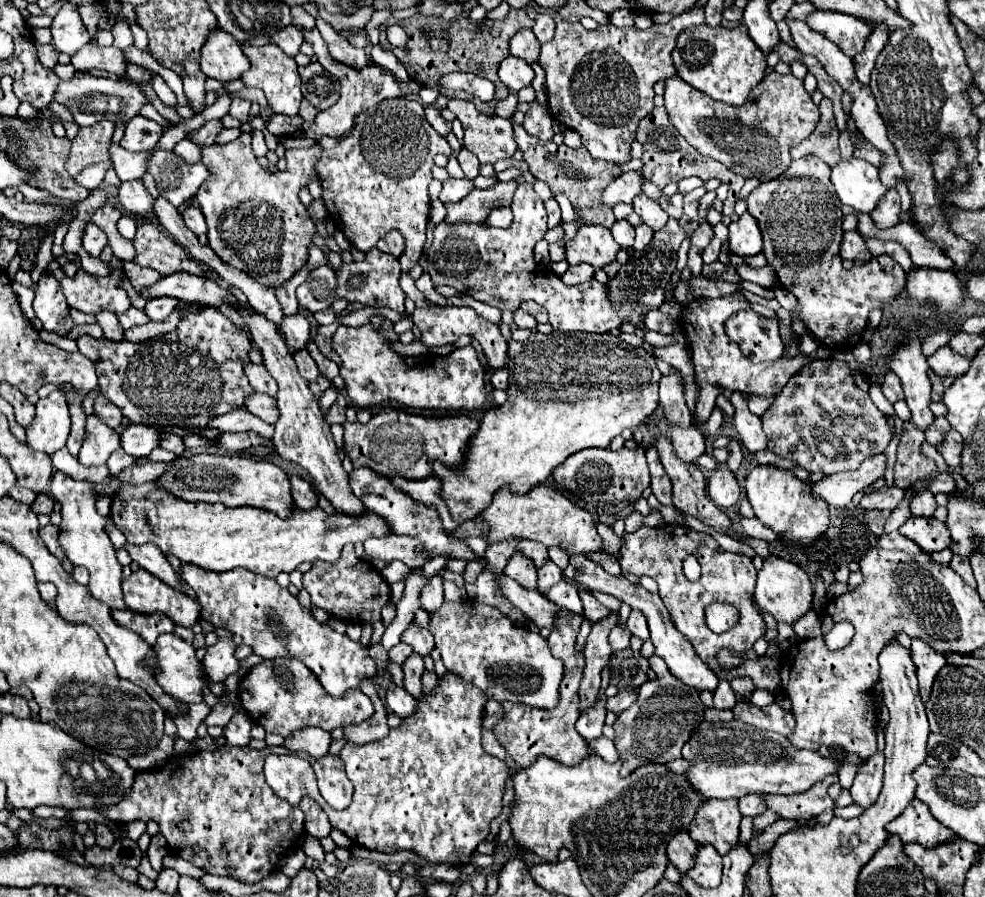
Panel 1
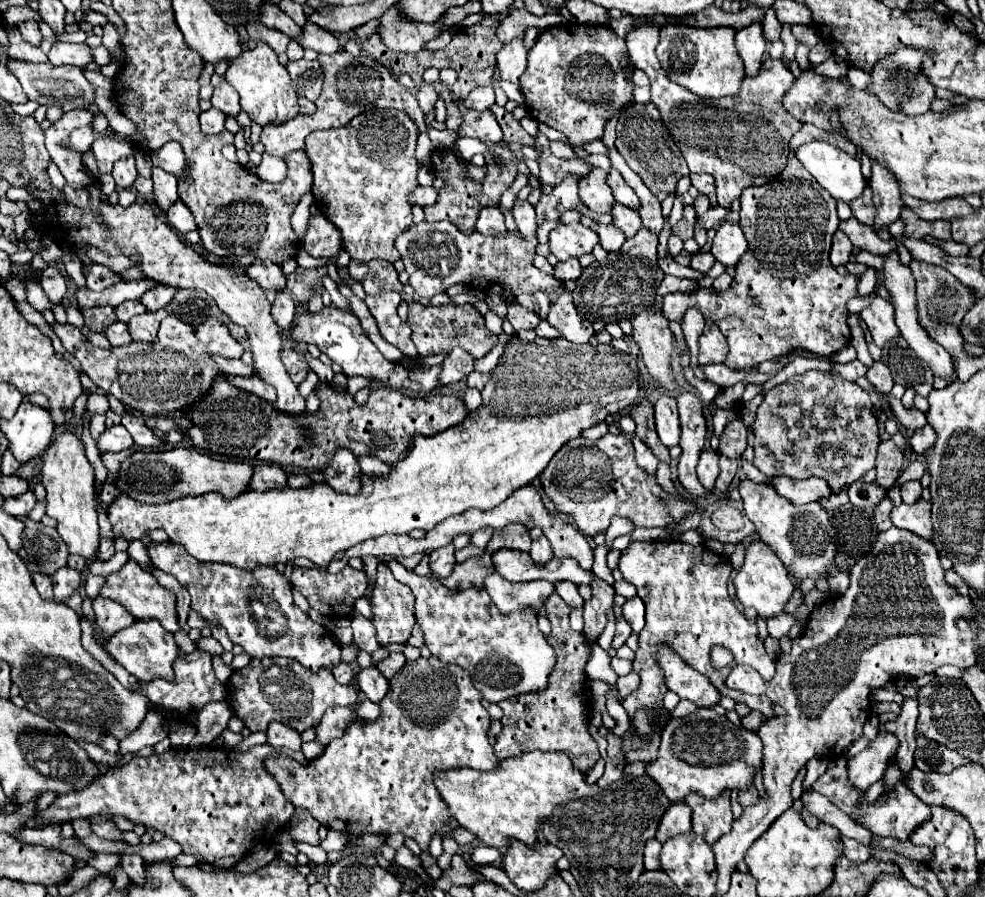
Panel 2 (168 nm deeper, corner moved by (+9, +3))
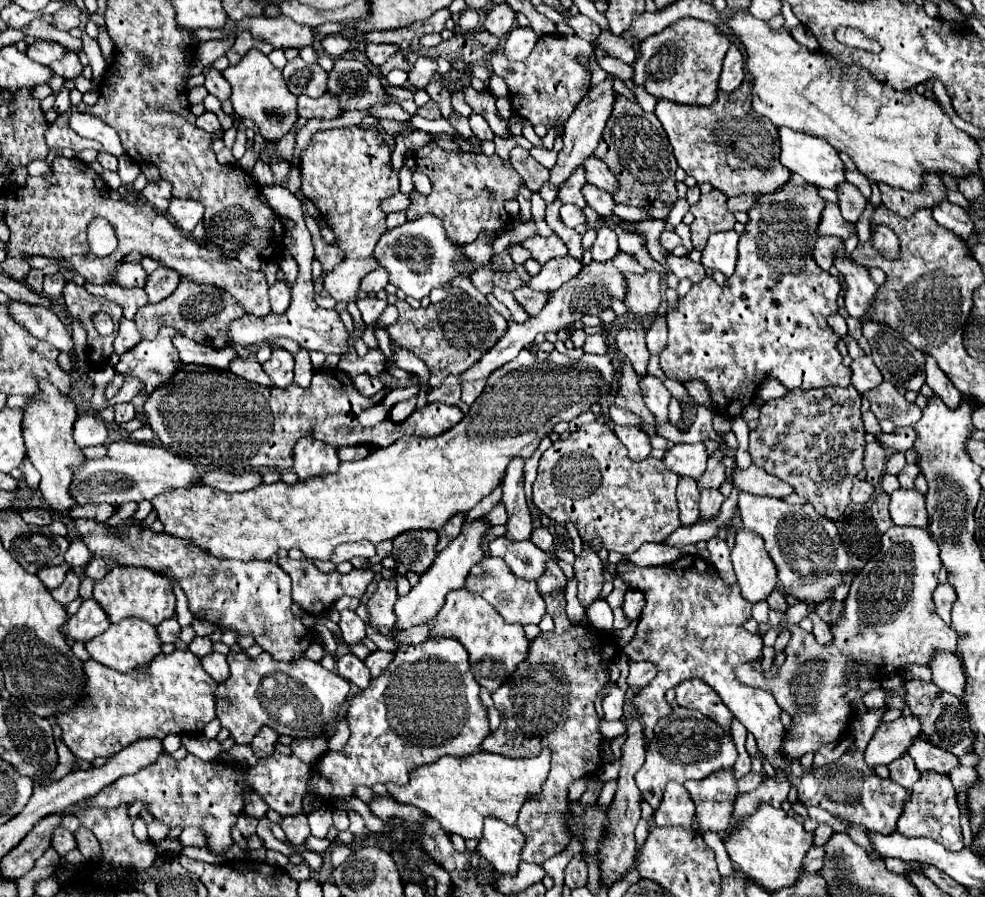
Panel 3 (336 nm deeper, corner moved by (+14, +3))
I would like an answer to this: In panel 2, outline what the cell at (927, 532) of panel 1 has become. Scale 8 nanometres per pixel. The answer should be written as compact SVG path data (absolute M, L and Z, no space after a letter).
M919 499L915 505L899 505L891 511L891 521L899 529L907 529L919 537L931 539L933 521L931 521L931 505Z

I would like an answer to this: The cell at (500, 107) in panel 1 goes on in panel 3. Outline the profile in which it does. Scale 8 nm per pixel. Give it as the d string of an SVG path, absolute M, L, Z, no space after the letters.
M454 91L454 93L452 93L452 109L454 109L454 113L458 113L458 115L470 117L472 109L466 105L466 101L464 101L464 93L462 93L462 91Z

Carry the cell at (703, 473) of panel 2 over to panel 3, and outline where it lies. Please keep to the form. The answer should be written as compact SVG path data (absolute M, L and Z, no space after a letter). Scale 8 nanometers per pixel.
M678 443L664 453L662 461L664 461L666 469L670 469L678 475L700 479L704 469L706 469L708 453L706 453L706 447L702 443L696 443L696 445Z

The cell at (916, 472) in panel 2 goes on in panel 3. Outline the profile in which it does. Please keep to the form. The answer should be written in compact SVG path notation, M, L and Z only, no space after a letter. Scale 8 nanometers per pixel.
M892 453L886 461L886 473L890 475L898 475L902 471L902 467L906 465L906 459L904 459L904 453Z

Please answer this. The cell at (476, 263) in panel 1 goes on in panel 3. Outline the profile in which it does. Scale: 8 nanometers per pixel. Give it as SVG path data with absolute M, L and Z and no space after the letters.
M432 213L416 221L408 221L392 231L386 231L374 247L374 257L378 265L388 271L390 285L398 287L400 291L414 299L430 295L432 289L444 287L452 277L458 275L454 271L454 261L458 259L458 253L460 253L458 245L448 241L442 223Z

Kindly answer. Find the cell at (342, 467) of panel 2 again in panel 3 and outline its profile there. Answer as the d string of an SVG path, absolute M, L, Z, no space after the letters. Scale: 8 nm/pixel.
M302 437L302 441L296 441L296 449L292 453L294 453L292 469L298 475L298 481L304 481L316 475L336 473L340 465L336 449L312 437Z

